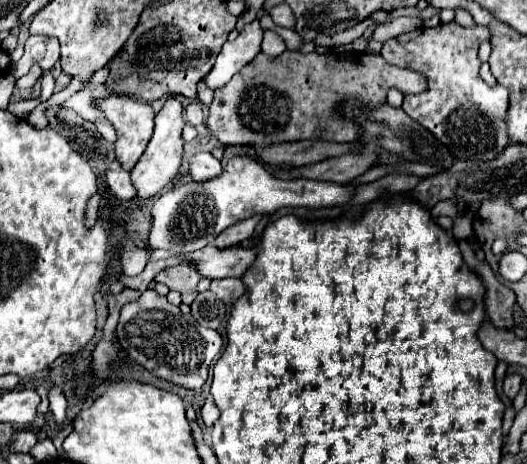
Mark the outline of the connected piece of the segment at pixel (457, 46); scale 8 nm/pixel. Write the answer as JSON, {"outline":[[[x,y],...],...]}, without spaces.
{"outline":[[[453,21],[453,23],[441,23],[435,29],[421,27],[417,31],[399,35],[395,39],[385,41],[383,49],[381,49],[381,55],[385,57],[387,63],[391,63],[395,67],[403,67],[403,69],[413,69],[413,71],[421,73],[423,77],[427,77],[427,91],[423,91],[419,95],[405,95],[403,111],[411,119],[419,121],[425,129],[429,129],[439,141],[443,141],[443,145],[447,145],[447,149],[451,149],[451,155],[455,159],[463,159],[463,161],[493,161],[511,143],[507,137],[507,125],[505,125],[509,89],[499,83],[487,85],[479,75],[481,61],[477,57],[477,51],[479,51],[479,45],[487,39],[491,39],[491,33],[487,27],[477,25],[477,27],[467,29]]]}

